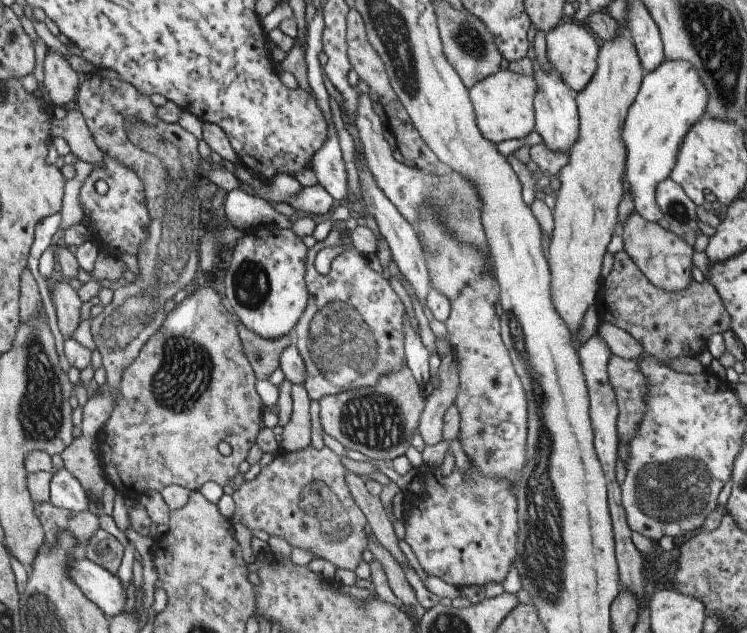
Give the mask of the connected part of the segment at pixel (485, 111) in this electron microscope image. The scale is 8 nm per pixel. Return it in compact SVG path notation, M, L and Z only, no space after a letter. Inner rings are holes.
M512 68L500 70L484 78L468 89L474 114L482 136L491 143L499 144L513 138L524 138L535 130L534 96L536 96L534 76L525 76Z

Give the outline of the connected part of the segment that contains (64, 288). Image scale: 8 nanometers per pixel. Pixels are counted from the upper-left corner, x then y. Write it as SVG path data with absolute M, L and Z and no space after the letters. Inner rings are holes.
M51 282L51 300L57 312L57 324L64 340L72 339L72 334L82 322L80 300L76 290L67 282Z

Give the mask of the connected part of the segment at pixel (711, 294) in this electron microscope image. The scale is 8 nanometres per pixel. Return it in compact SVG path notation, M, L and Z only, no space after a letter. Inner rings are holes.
M622 249L614 255L614 264L611 273L601 281L601 290L596 299L597 312L601 322L608 322L630 333L635 340L642 344L643 356L654 356L658 362L666 365L666 362L680 358L680 356L697 357L704 346L707 346L708 337L716 332L724 333L731 328L730 315L720 300L720 294L710 284L708 279L703 282L690 280L690 285L680 292L666 292L662 290L634 264L628 253Z

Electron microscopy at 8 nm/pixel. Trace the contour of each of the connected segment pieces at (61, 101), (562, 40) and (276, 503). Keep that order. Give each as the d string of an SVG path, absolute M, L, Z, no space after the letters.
M52 49L46 53L43 67L43 84L53 107L70 107L71 103L76 101L81 85L78 73L63 55Z
M570 22L559 24L554 30L547 32L545 39L546 56L552 67L562 77L562 80L575 94L585 89L596 72L600 50L596 38L582 24Z
M313 445L298 452L281 452L262 468L251 481L245 481L233 493L235 516L251 532L260 530L269 536L284 538L292 548L302 548L314 554L314 558L328 560L338 568L354 572L358 564L368 556L368 541L364 528L367 518L360 510L346 484L346 468L339 456L328 446L316 450Z

